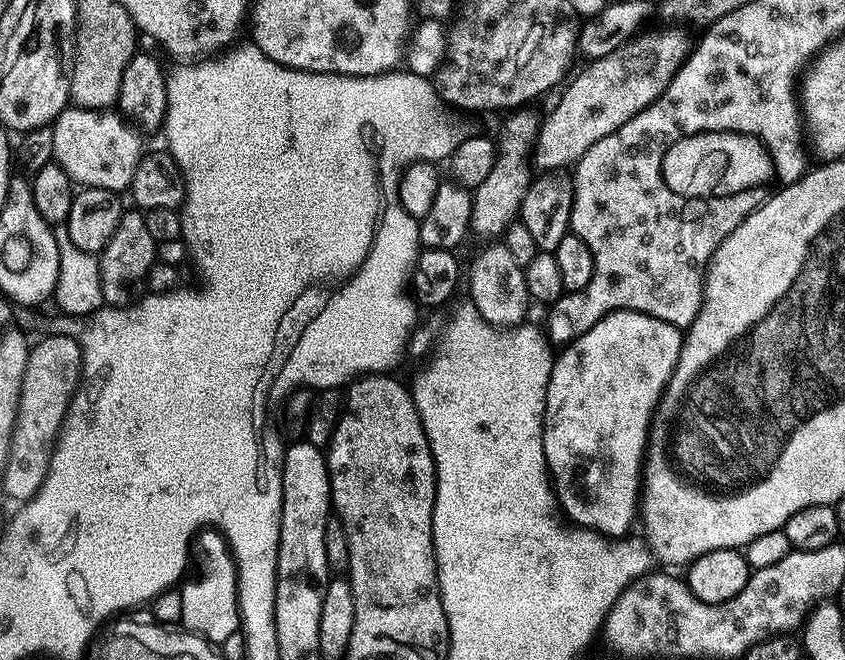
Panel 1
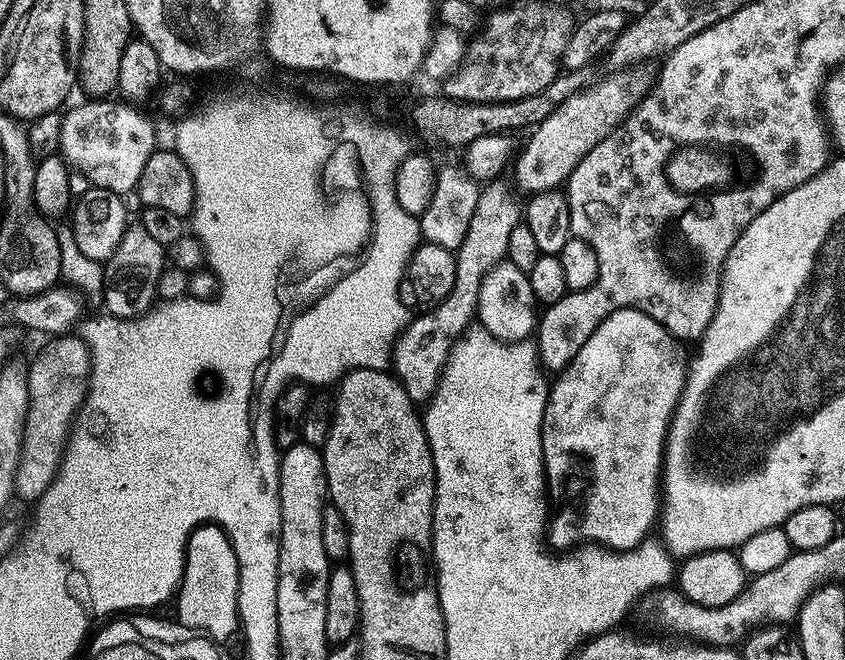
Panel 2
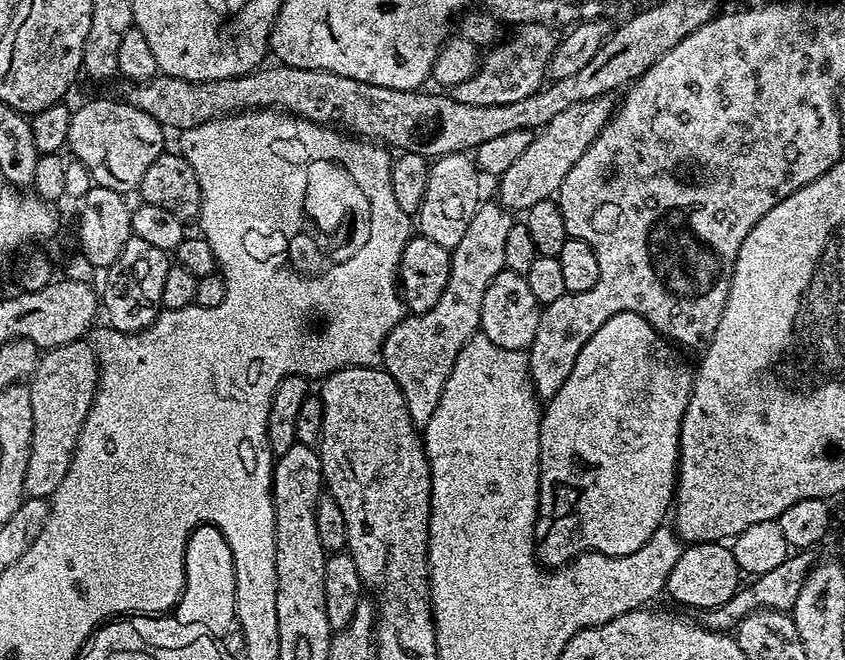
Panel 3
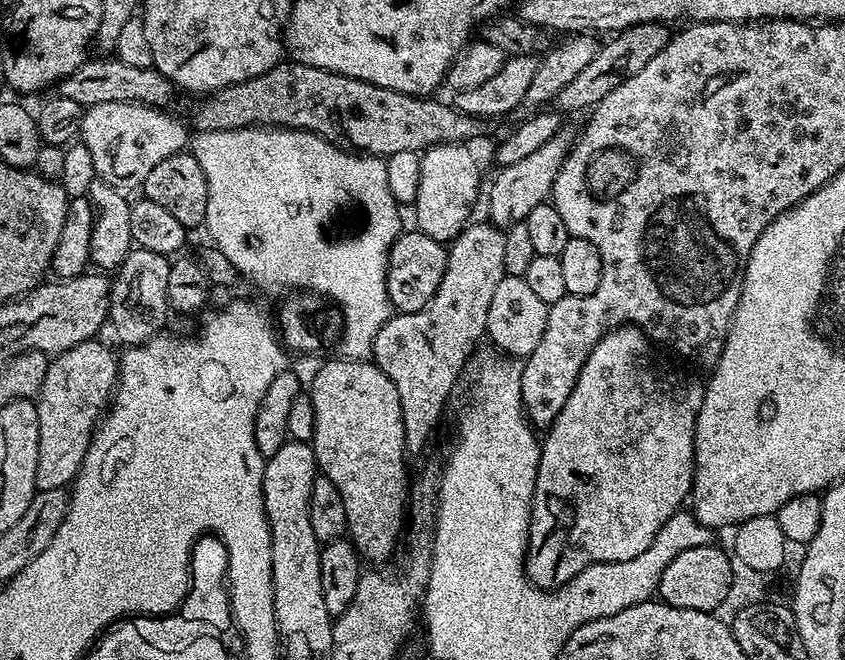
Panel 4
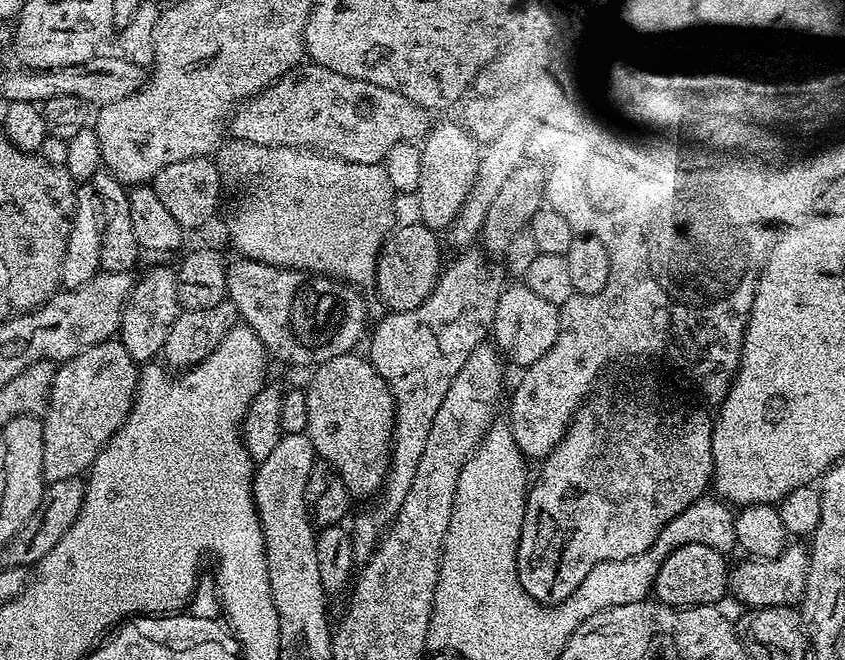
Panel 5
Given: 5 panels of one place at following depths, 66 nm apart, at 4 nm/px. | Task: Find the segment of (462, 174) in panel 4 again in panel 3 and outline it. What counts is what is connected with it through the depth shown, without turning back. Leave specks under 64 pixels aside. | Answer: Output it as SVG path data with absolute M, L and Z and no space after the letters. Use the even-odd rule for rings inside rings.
M459 152L435 157L428 170L426 198L418 213L419 235L430 238L430 242L438 242L438 246L443 248L456 248L470 227L470 218L474 218L474 214L480 209L480 180L482 181L481 173L469 153Z

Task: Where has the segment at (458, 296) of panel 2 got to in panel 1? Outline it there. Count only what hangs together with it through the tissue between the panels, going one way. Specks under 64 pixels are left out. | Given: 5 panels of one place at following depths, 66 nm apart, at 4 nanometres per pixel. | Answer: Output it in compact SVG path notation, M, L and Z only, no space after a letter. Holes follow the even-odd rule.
M516 110L500 128L500 140L495 141L496 157L490 166L490 174L486 174L486 182L474 189L472 198L471 231L488 238L503 237L504 231L519 217L522 198L528 185L534 179L533 147L537 142L542 123L541 117L536 117L532 110Z

